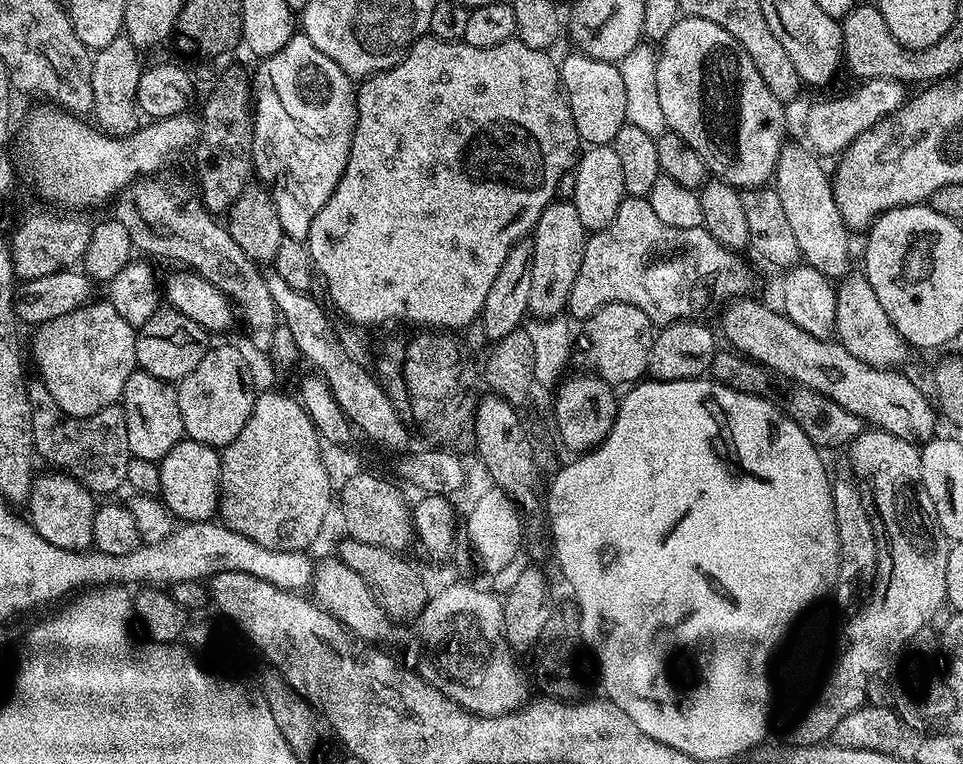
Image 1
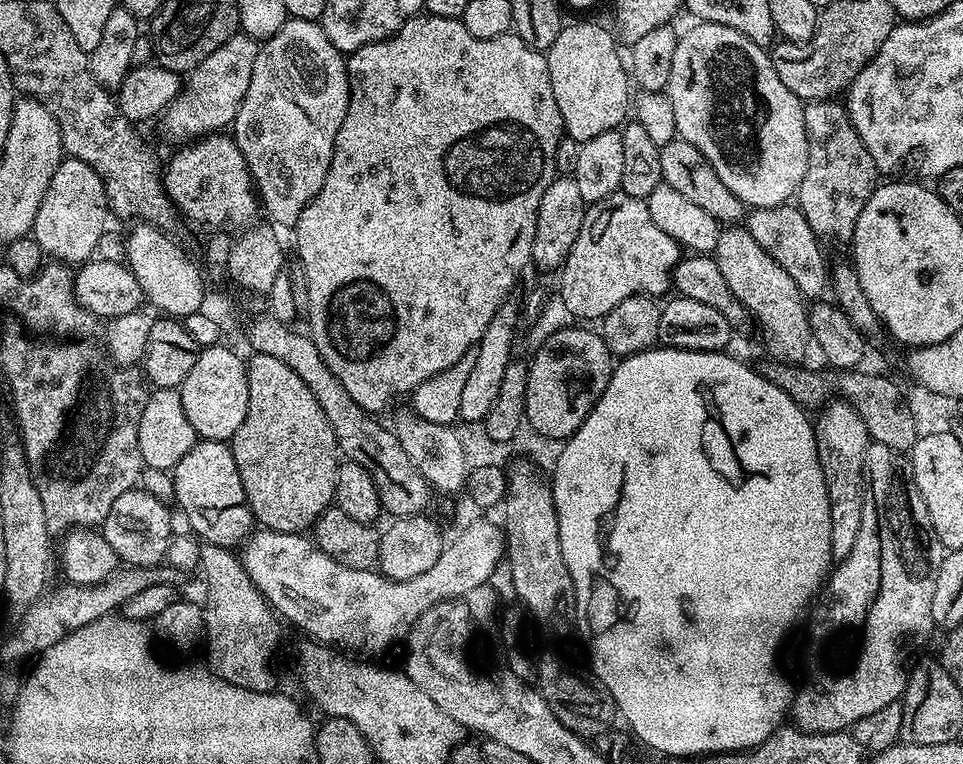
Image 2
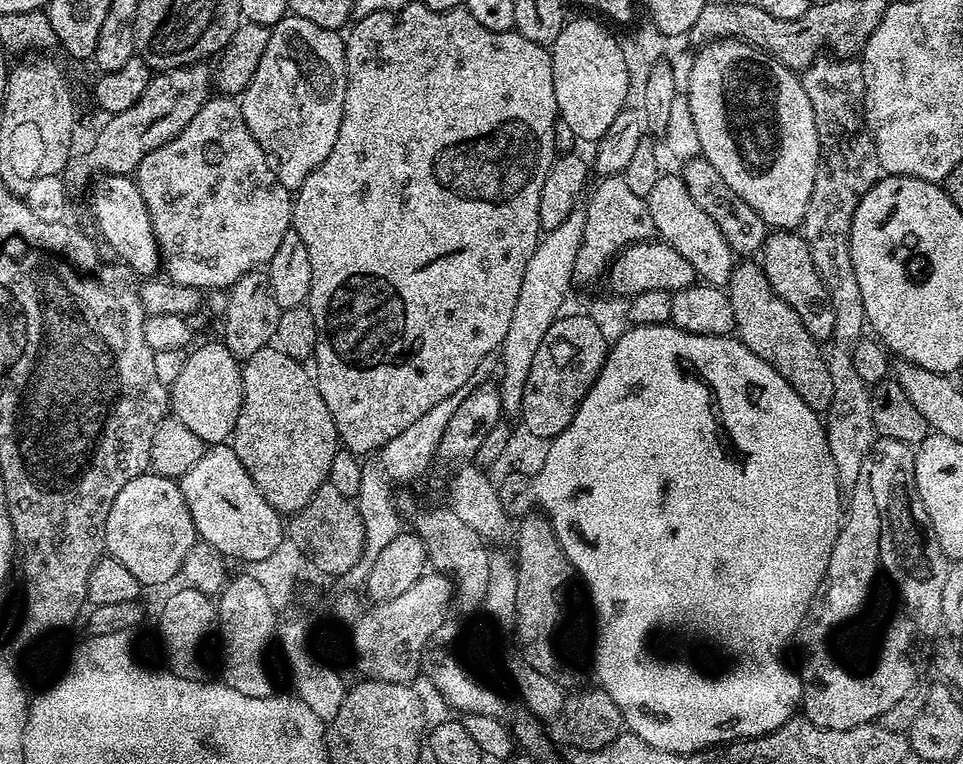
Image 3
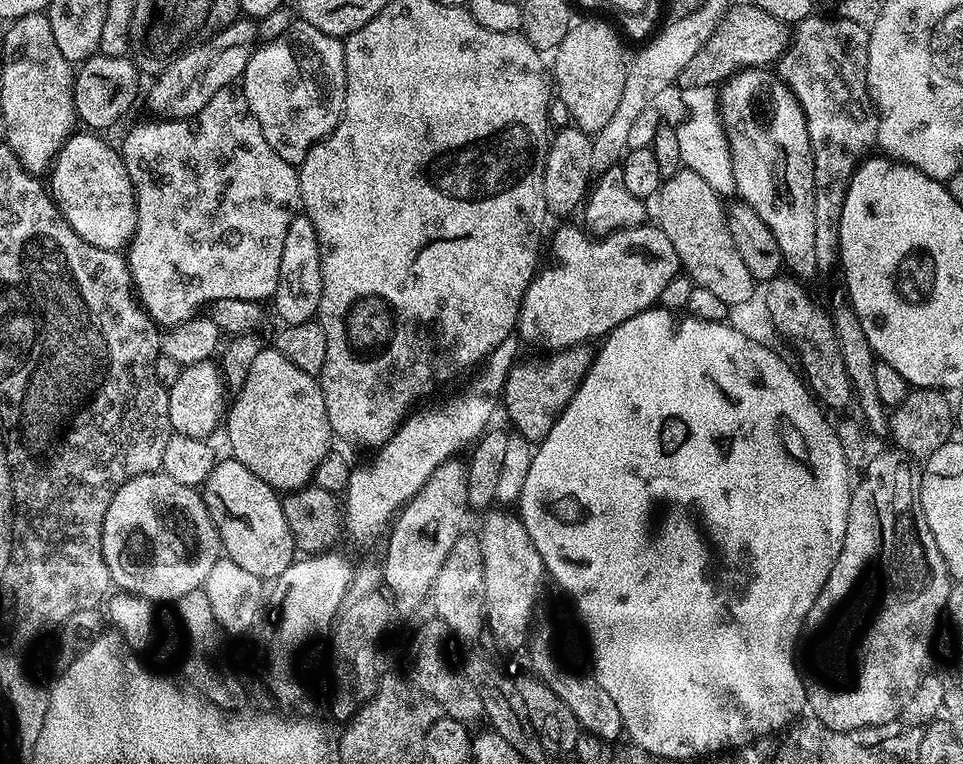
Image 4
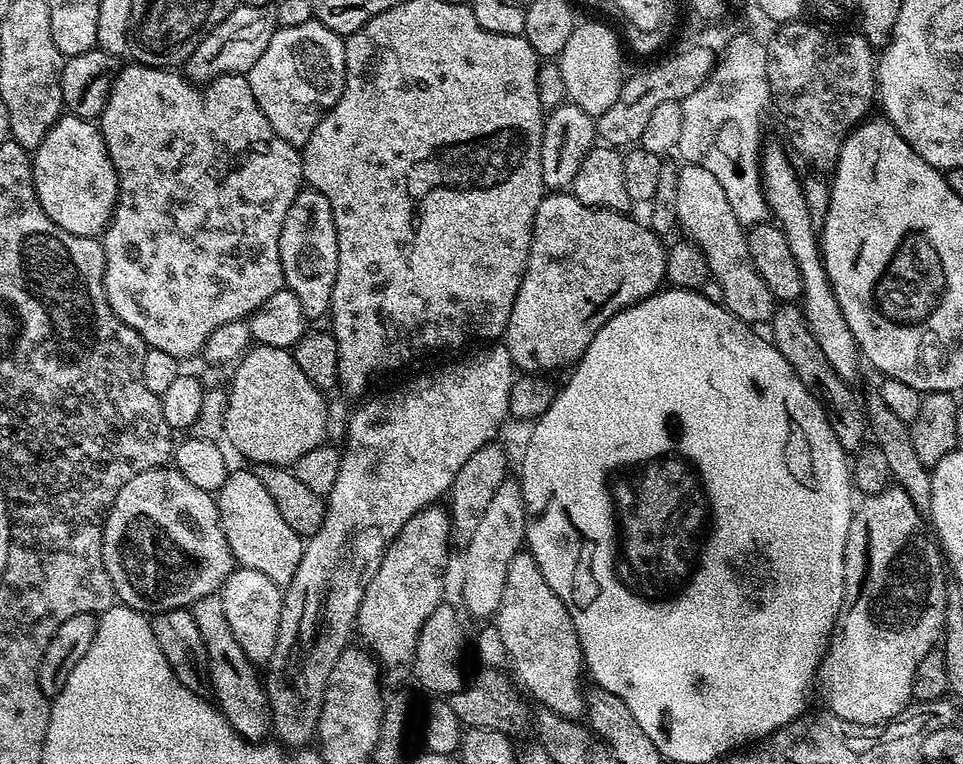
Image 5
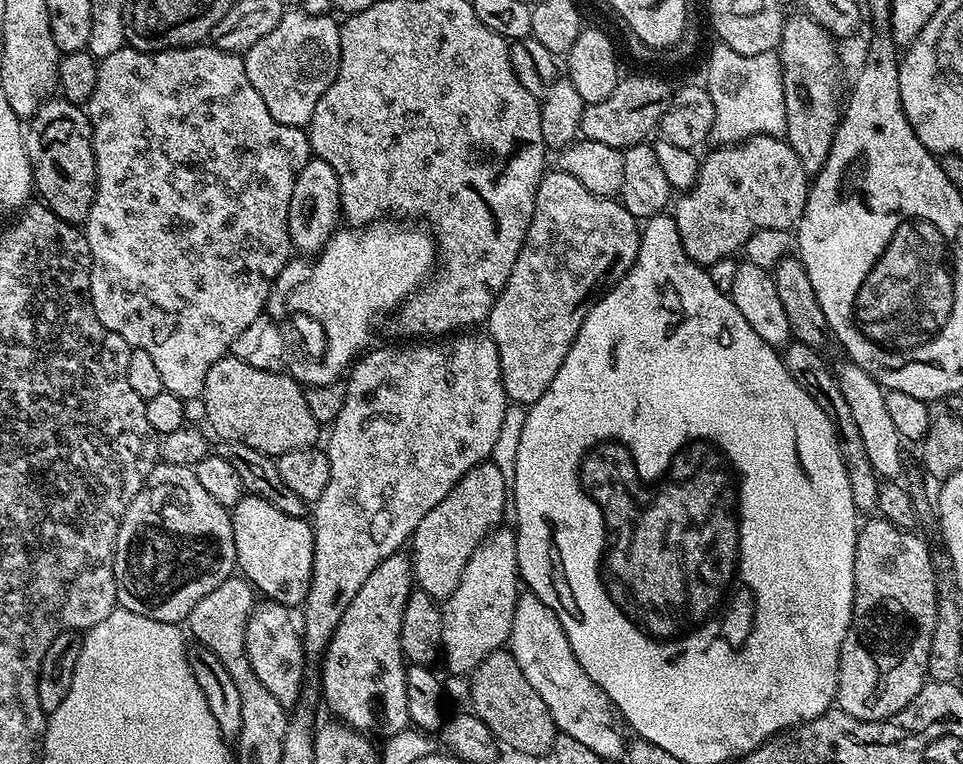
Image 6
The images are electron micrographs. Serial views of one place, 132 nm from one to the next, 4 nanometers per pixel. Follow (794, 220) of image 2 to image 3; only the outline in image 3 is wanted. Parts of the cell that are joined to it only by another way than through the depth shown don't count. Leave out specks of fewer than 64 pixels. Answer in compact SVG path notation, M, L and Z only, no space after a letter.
M796 230L769 231L762 249L763 256L764 274L769 280L774 294L797 312L803 326L815 340L831 341L834 330L834 306L830 306L826 286L822 286L822 278L818 278L818 270L814 266L810 246L804 241L803 235Z

